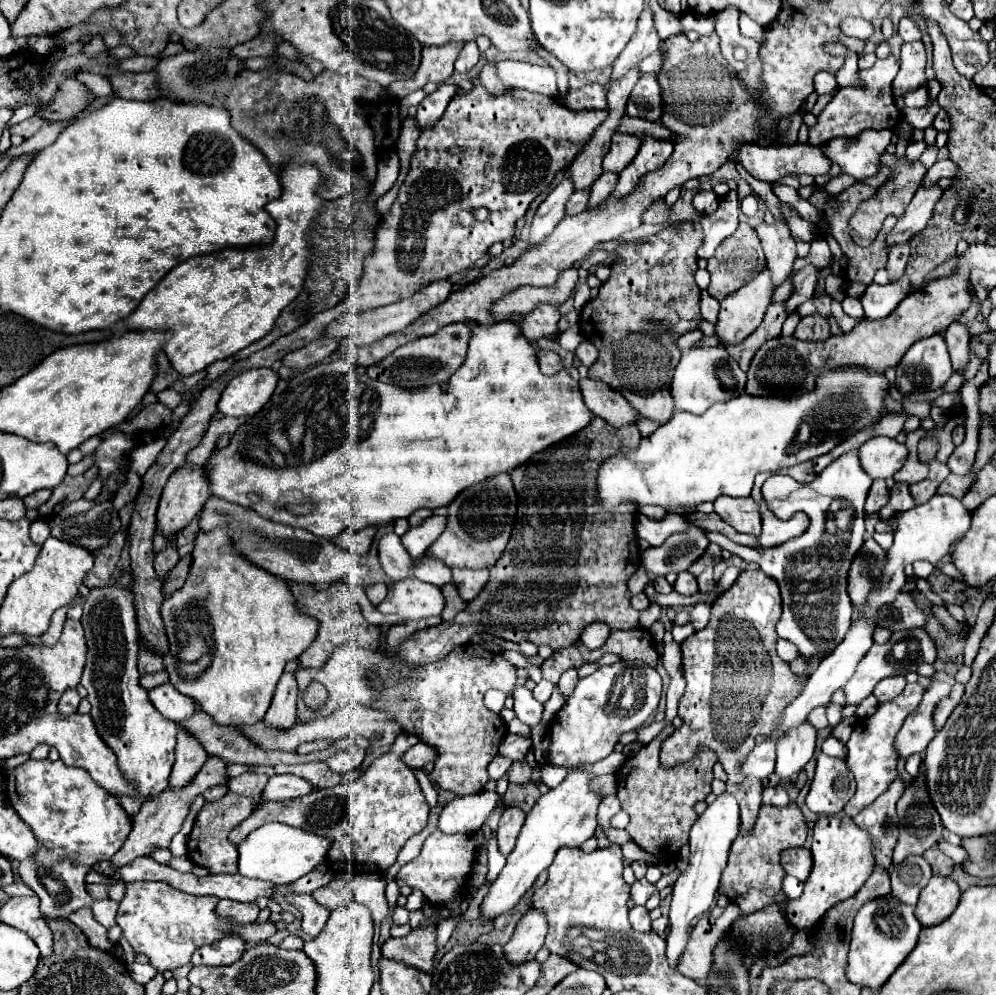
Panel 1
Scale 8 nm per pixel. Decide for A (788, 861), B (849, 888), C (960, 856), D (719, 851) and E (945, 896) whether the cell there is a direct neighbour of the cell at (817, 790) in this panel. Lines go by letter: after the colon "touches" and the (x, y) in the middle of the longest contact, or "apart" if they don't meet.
A: apart
B: touches (830, 815)
C: apart
D: apart
E: apart

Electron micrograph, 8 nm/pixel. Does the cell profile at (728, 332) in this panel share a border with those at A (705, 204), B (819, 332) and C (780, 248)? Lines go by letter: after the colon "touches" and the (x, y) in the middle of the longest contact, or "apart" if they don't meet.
A: apart
B: apart
C: touches (771, 275)

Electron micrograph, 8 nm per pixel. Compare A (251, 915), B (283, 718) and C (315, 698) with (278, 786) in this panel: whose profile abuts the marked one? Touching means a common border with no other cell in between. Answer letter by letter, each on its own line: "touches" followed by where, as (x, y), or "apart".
A: apart
B: apart
C: apart

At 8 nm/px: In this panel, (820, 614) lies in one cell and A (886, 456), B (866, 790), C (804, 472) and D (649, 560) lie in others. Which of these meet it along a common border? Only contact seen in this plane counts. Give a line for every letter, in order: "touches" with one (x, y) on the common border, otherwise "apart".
A: touches (863, 467)
B: apart
C: touches (795, 479)
D: touches (682, 532)

